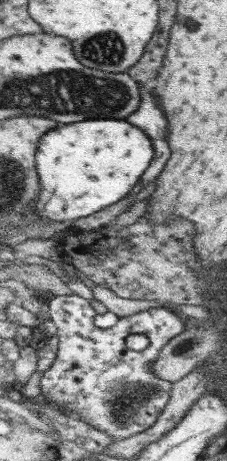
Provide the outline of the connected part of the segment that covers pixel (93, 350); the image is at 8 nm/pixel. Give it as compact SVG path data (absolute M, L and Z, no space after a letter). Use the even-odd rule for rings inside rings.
M72 294L68 296L55 296L48 305L50 318L56 326L58 337L58 351L53 364L43 373L40 379L42 393L40 400L47 403L49 408L64 410L64 413L74 414L78 418L90 420L92 425L100 428L114 440L132 437L135 433L142 433L148 427L152 427L166 409L173 395L173 382L164 381L154 373L154 363L163 348L174 340L177 335L186 331L188 322L180 313L174 313L167 307L146 309L142 313L120 316L117 323L102 329L94 325L96 309L92 307L90 300ZM132 333L142 333L148 337L150 345L141 351L133 351L126 347L126 337Z

